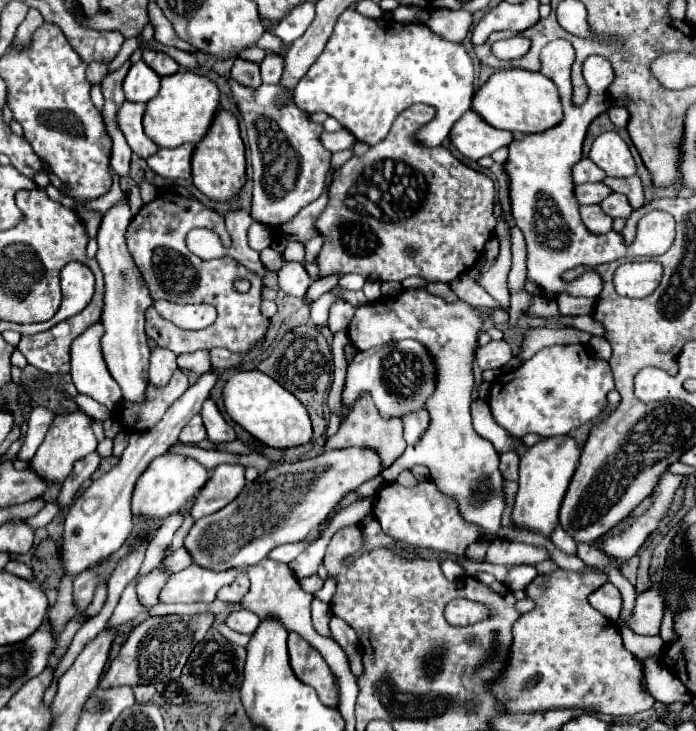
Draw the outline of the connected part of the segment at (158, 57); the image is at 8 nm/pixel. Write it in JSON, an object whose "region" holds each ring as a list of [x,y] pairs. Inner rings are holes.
{"region":[[[147,49],[147,51],[143,53],[143,61],[145,61],[157,75],[161,75],[161,77],[173,75],[173,73],[177,73],[177,71],[181,69],[175,59],[171,59],[171,57],[165,55],[165,53],[153,51],[153,49]]]}

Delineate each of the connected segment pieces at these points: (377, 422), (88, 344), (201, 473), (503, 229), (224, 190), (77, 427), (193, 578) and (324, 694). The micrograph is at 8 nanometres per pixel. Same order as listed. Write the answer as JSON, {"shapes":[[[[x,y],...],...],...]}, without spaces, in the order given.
{"shapes":[[[[363,393],[355,403],[353,407],[347,411],[339,431],[327,441],[327,445],[324,446],[323,451],[329,449],[342,449],[345,447],[375,447],[383,459],[383,465],[389,467],[401,453],[403,449],[407,447],[405,439],[403,439],[403,421],[397,419],[397,417],[391,417],[391,419],[383,419],[377,411],[377,407],[373,405],[373,399],[369,393]]],[[[101,321],[87,327],[71,345],[71,375],[81,395],[93,397],[109,411],[121,403],[121,389],[111,377],[101,351]]],[[[171,453],[155,457],[149,463],[147,471],[143,471],[143,475],[139,477],[133,489],[133,497],[131,497],[133,517],[139,521],[165,519],[167,515],[179,511],[183,503],[187,503],[187,499],[191,499],[207,483],[207,479],[209,479],[207,469],[195,459],[189,459],[183,455],[171,455]]],[[[497,203],[495,205],[495,219],[497,219],[497,227],[495,227],[495,235],[501,243],[501,253],[497,257],[497,261],[489,267],[489,269],[471,269],[469,275],[481,285],[485,287],[485,291],[499,303],[499,307],[503,311],[509,311],[509,289],[507,289],[507,275],[511,269],[511,233],[509,233],[509,223],[503,215],[503,207]]],[[[219,111],[215,117],[215,123],[211,125],[211,131],[207,133],[207,139],[203,143],[197,143],[193,153],[193,185],[215,201],[231,201],[239,195],[243,189],[247,177],[245,177],[245,147],[239,135],[237,119],[229,111]]],[[[75,411],[67,415],[57,415],[55,423],[51,423],[45,441],[39,445],[37,453],[31,457],[29,467],[45,481],[45,483],[63,483],[67,475],[73,471],[73,463],[87,457],[97,449],[97,439],[91,429],[91,421],[85,413]]],[[[191,565],[169,577],[169,583],[161,589],[159,601],[163,603],[197,603],[213,601],[217,591],[225,585],[231,585],[243,569],[211,571],[199,565]]],[[[293,631],[289,633],[287,643],[289,643],[289,661],[297,679],[311,685],[317,691],[321,703],[329,707],[337,707],[337,691],[333,683],[333,673],[327,661],[321,657],[321,653]]]]}

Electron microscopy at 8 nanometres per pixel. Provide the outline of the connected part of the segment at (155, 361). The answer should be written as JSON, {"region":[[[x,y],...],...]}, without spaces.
{"region":[[[163,347],[151,349],[151,359],[149,359],[149,381],[151,383],[167,385],[167,381],[171,379],[175,369],[177,369],[175,353],[171,353]]]}

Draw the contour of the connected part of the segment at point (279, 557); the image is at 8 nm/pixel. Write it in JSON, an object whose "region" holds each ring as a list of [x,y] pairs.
{"region":[[[290,543],[284,544],[273,549],[268,557],[272,560],[289,564],[295,560],[303,549],[307,549],[309,543]]]}

